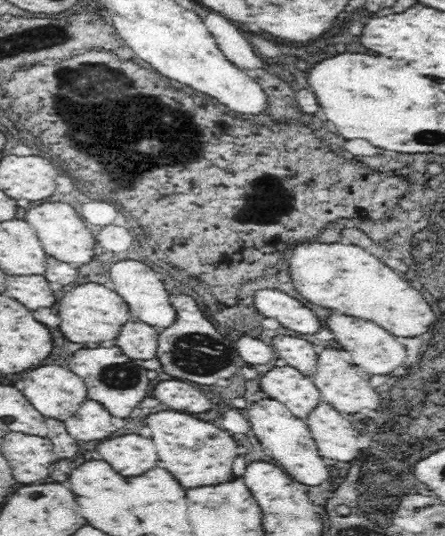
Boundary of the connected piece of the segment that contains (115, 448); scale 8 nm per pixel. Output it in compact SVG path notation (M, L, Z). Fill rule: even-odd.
M123 435L101 441L97 451L101 453L103 461L107 461L117 473L125 477L143 475L157 463L155 443L141 435Z

